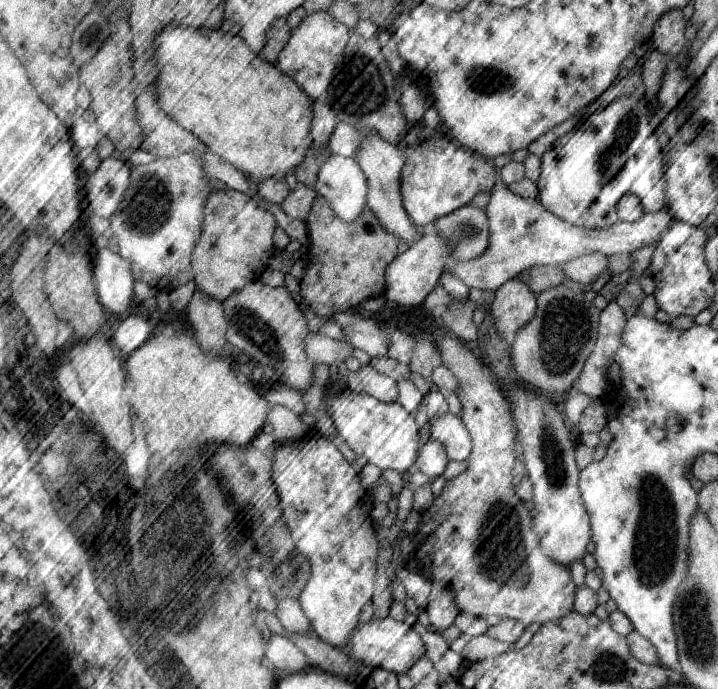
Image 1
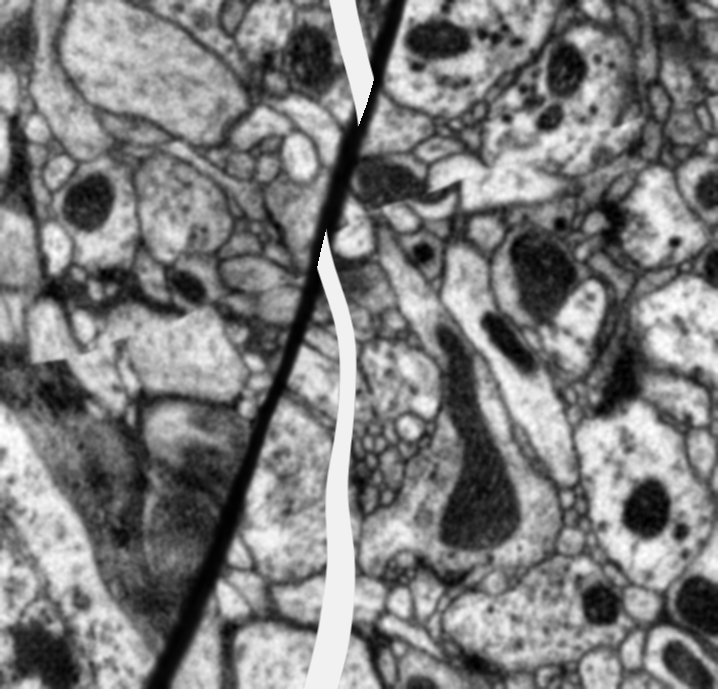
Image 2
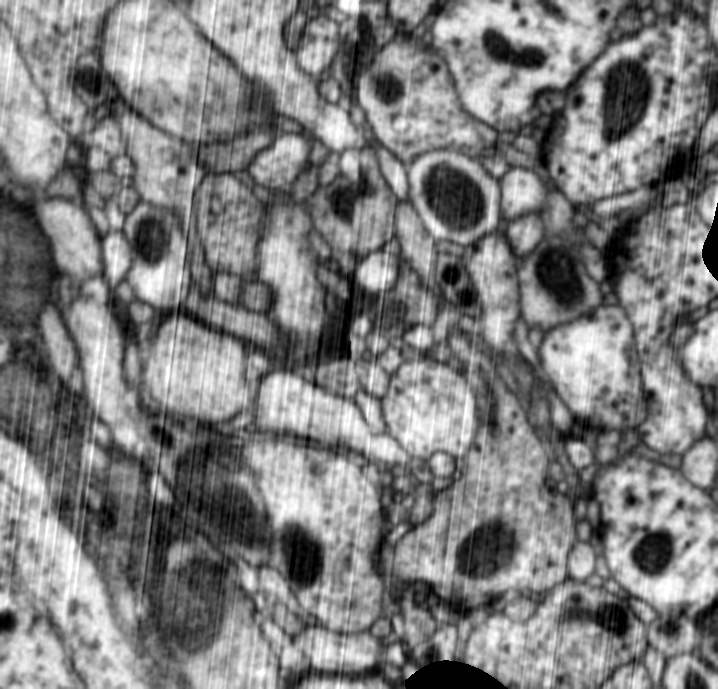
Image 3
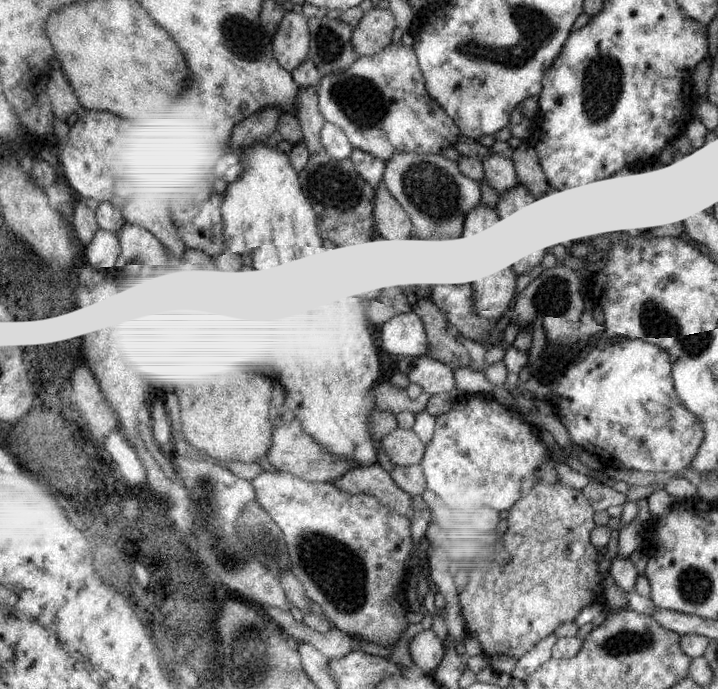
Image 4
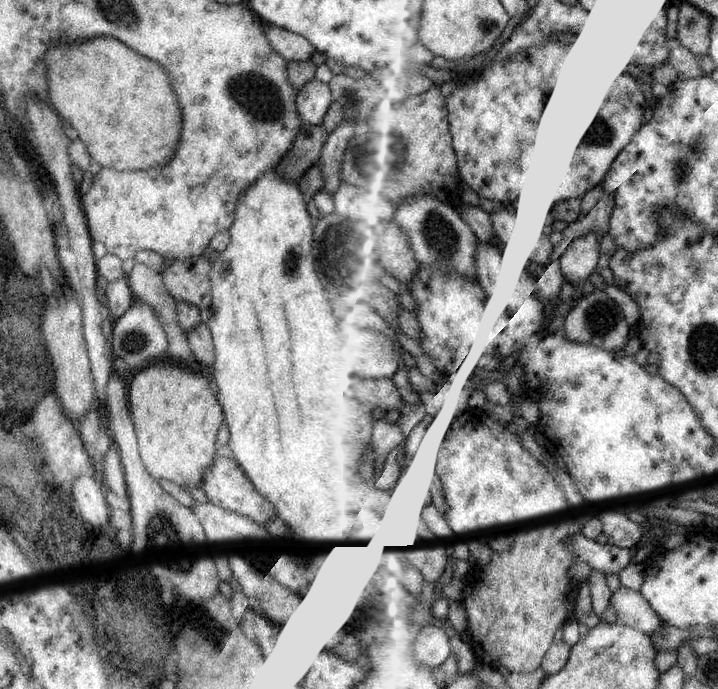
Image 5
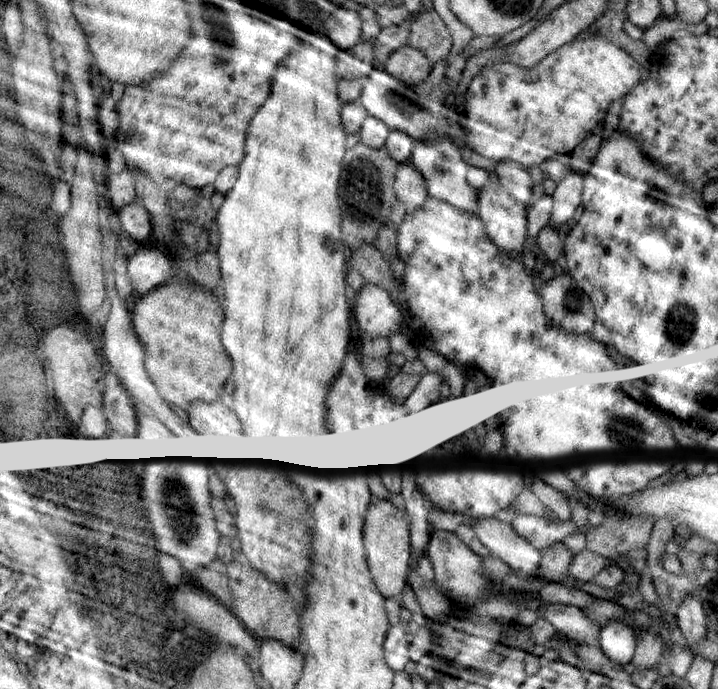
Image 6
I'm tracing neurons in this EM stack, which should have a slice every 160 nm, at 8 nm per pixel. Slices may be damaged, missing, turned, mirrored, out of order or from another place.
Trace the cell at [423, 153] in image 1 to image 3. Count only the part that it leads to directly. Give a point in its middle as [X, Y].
[409, 95]

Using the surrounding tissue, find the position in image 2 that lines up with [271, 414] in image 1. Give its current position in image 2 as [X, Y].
[262, 387]

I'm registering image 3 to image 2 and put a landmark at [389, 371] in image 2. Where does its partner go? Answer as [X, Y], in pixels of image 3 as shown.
[416, 401]

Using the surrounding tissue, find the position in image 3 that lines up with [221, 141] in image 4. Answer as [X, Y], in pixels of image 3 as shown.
[248, 139]

